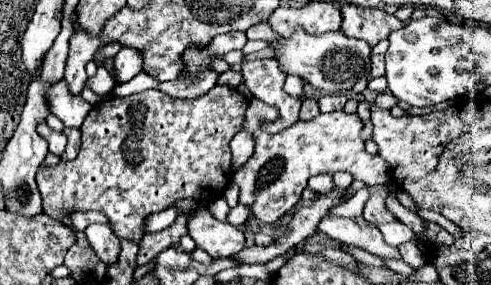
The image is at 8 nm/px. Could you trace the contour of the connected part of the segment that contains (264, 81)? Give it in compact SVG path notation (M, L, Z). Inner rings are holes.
M258 59L258 61L244 61L242 65L244 83L254 97L260 101L274 105L280 111L278 121L270 127L272 131L284 131L292 123L298 121L298 113L302 107L302 99L292 97L284 91L286 75L278 69L278 61L274 59Z

